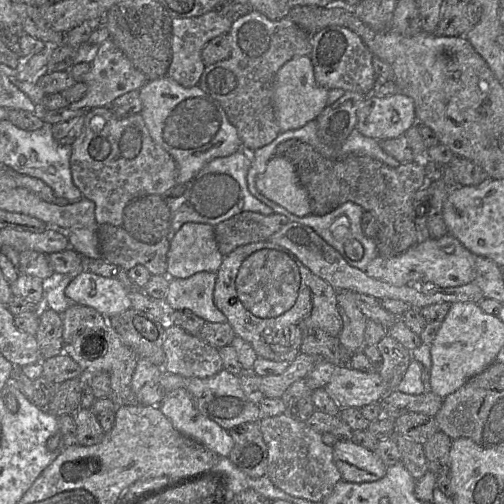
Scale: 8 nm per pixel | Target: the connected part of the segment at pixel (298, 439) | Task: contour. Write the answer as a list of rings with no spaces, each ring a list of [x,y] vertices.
[[[286,413],[262,418],[258,423],[267,446],[266,476],[275,486],[291,496],[322,502],[336,483],[342,480],[334,462],[333,448],[323,443],[320,433]]]

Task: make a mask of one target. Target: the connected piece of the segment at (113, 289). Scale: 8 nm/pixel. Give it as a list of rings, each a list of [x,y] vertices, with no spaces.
[[[90,272],[75,275],[65,295],[73,303],[92,307],[105,317],[131,308],[128,290],[121,282]]]

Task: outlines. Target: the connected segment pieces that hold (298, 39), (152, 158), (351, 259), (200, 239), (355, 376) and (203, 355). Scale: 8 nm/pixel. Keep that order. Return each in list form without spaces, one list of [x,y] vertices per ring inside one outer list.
[[[255,10],[233,20],[227,34],[230,37],[230,56],[205,67],[198,86],[220,103],[237,130],[242,149],[255,151],[270,144],[281,132],[273,108],[274,77],[292,58],[310,57],[311,35],[288,16],[274,21]]]
[[[110,107],[87,111],[81,135],[74,141],[70,157],[74,185],[95,205],[96,225],[122,226],[123,211],[134,199],[163,195],[177,183],[173,157],[151,138],[140,113],[117,118]]]
[[[334,210],[323,216],[309,214],[299,217],[295,214],[295,218],[299,219],[301,224],[312,228],[322,239],[330,246],[335,248],[352,267],[356,267],[361,271],[366,271],[368,264],[378,256],[378,249],[374,239],[364,235],[361,228],[361,219],[365,211],[355,213],[350,211],[349,218],[339,214],[338,210]]]
[[[188,222],[170,237],[166,276],[187,279],[199,272],[216,273],[224,256],[215,238],[215,227]]]
[[[349,366],[336,367],[325,389],[341,409],[361,409],[388,393],[378,370],[363,372]]]
[[[167,323],[163,370],[184,377],[207,378],[223,369],[219,349],[177,325]]]

